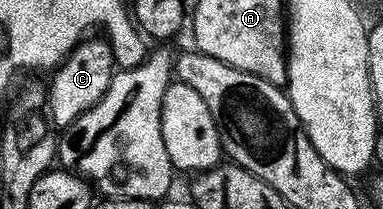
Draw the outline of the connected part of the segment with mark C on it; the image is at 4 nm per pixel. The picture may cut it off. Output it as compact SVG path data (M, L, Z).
M86 37L74 47L73 52L57 64L47 86L47 118L54 128L69 127L87 109L94 107L107 93L115 74L113 50L104 38Z

